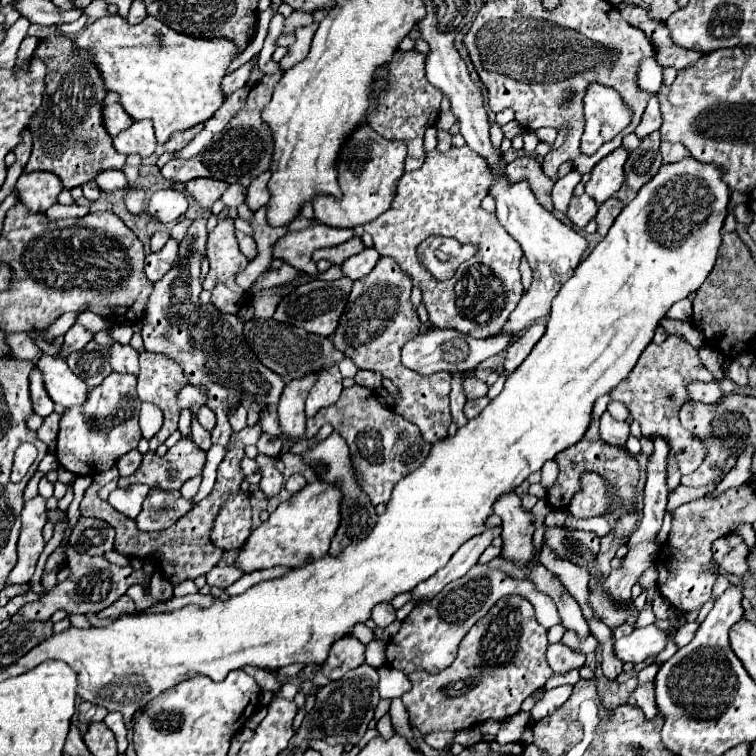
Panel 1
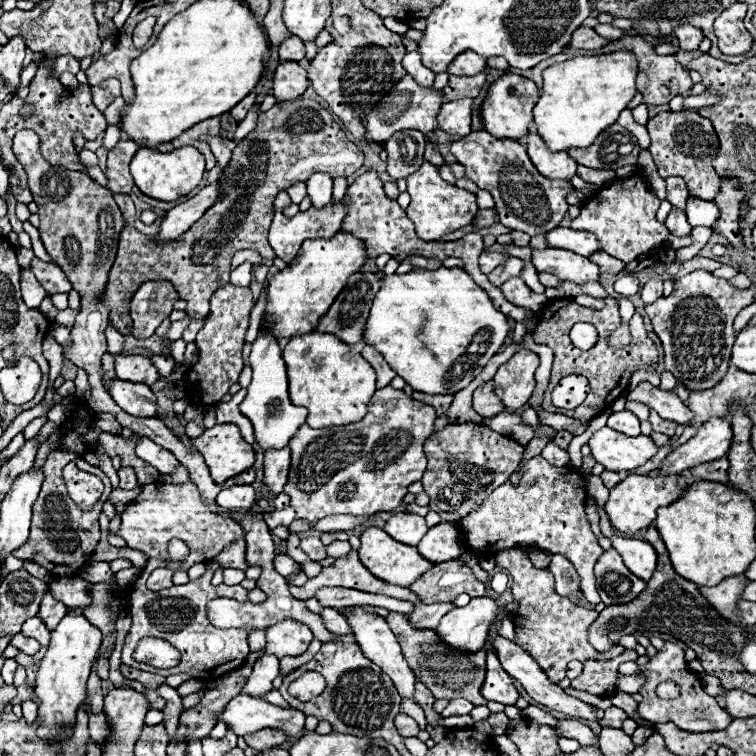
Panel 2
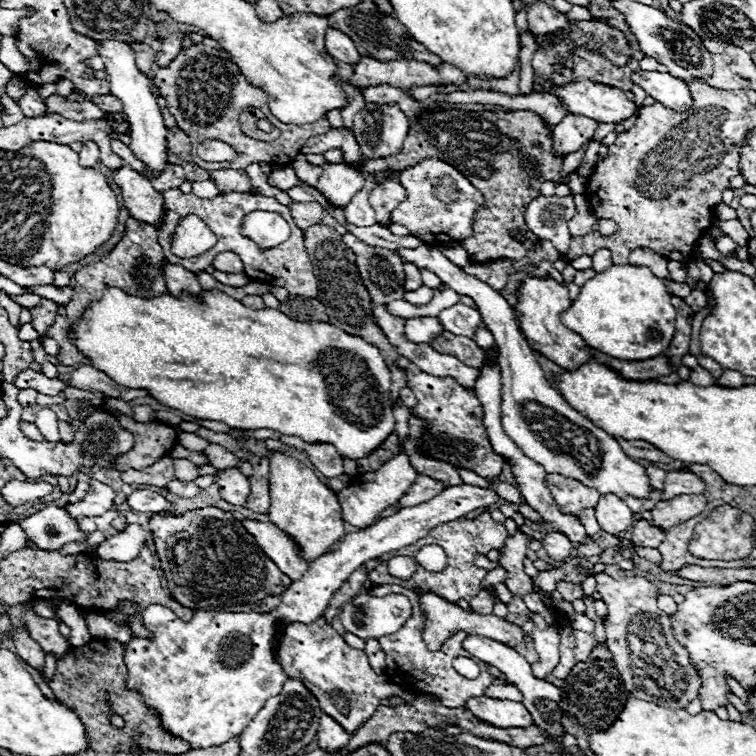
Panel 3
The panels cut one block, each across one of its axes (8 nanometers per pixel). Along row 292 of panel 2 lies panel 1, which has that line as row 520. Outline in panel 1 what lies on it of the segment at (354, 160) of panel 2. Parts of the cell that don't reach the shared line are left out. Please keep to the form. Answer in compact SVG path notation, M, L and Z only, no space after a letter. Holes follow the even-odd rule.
M256 424L254 428L248 428L248 426L246 426L244 430L232 434L230 442L228 446L226 446L228 452L226 452L224 460L222 460L220 466L218 466L218 478L216 478L214 490L212 490L202 502L198 502L188 514L184 514L184 518L180 518L174 526L170 526L168 530L160 530L160 532L140 532L140 530L136 528L136 522L134 522L132 518L126 518L124 514L116 512L108 502L104 502L104 500L98 498L96 489L98 489L98 485L102 485L103 477L104 481L109 480L109 477L110 481L112 481L119 477L119 472L120 476L132 476L132 474L138 470L138 466L140 466L140 462L142 462L142 454L140 454L138 450L132 450L132 452L124 454L124 458L120 458L120 460L116 462L116 466L93 478L93 482L88 490L86 490L86 496L84 496L82 504L80 504L80 514L82 514L82 516L94 516L94 518L100 518L100 520L108 522L108 524L116 530L114 548L116 548L120 554L128 556L128 558L146 558L146 556L150 556L150 552L158 552L158 556L156 556L156 566L158 566L158 570L162 572L162 576L164 576L166 580L170 580L170 584L178 584L178 582L182 582L184 578L198 578L198 576L202 576L202 574L208 574L208 572L218 564L218 560L222 558L222 550L218 550L218 548L212 546L212 542L210 542L212 522L214 522L214 518L216 518L220 506L226 502L226 498L228 498L230 494L236 494L236 492L240 490L240 484L242 484L242 480L244 480L244 474L242 474L242 470L240 470L240 460L242 460L242 456L244 456L244 446L256 444L260 434L262 434L260 424Z

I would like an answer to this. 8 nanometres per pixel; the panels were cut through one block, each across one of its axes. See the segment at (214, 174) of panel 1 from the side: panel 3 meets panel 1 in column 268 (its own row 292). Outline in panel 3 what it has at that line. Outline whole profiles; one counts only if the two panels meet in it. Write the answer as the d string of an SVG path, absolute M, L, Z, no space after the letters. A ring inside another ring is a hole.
M132 216L126 220L126 232L122 236L122 240L112 248L112 252L108 252L100 262L92 264L92 266L82 266L80 272L74 274L76 280L76 290L72 300L64 306L64 314L56 314L54 316L54 324L46 330L46 338L54 338L60 346L60 352L56 356L58 364L62 366L76 366L84 362L84 356L70 344L70 340L66 338L66 328L68 324L72 324L82 310L92 302L102 298L102 290L116 286L126 290L128 294L136 294L136 296L158 296L158 294L168 294L166 282L162 278L162 270L160 270L160 262L164 260L162 248L158 244L158 234L150 224L144 224L140 220L134 220Z

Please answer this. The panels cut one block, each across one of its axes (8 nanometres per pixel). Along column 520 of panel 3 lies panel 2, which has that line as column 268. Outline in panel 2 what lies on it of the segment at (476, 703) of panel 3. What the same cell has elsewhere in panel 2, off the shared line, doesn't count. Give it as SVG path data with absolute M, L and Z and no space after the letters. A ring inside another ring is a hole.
M238 694L216 718L218 722L224 722L236 736L248 736L264 728L278 728L290 738L298 738L304 730L306 716L300 710L284 710L264 700Z

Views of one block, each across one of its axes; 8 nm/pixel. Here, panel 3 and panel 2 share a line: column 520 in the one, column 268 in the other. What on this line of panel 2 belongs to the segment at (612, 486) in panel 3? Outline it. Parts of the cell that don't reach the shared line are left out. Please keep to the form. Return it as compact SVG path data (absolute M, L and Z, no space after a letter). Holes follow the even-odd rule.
M264 328L258 332L256 342L252 344L252 352L248 358L252 366L252 382L248 386L248 394L244 402L240 404L240 412L252 422L256 444L260 450L282 450L288 446L288 442L296 436L298 428L306 422L308 410L302 406L292 406L288 398L288 378L286 378L286 366L278 348L278 340L266 332Z

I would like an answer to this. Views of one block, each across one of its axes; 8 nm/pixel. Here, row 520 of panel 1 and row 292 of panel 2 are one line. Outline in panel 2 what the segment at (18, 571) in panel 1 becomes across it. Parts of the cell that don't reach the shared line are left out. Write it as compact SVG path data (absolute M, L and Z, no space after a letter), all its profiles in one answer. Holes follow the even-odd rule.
M22 270L20 286L22 286L22 298L28 308L38 308L40 302L46 298L46 290L42 288L42 284L34 278L30 270Z

